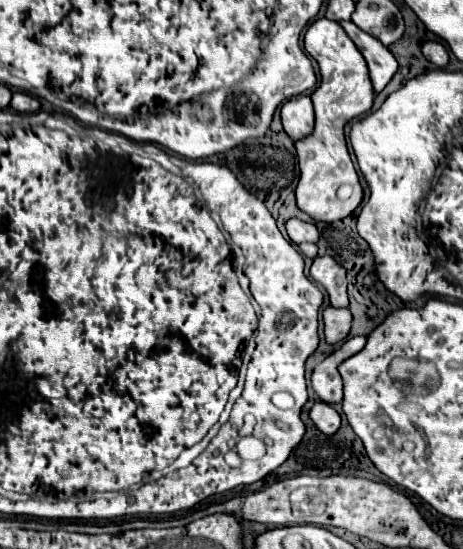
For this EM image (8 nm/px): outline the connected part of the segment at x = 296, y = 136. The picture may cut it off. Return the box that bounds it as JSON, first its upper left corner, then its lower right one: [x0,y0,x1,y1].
[280,94,314,140]

